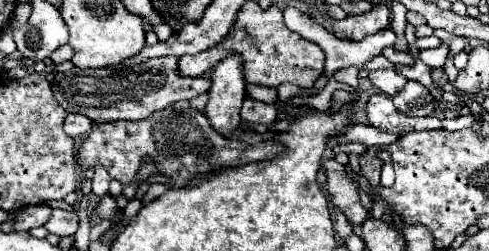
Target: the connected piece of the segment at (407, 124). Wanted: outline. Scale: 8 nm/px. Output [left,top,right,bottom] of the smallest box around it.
[366,93,442,133]

